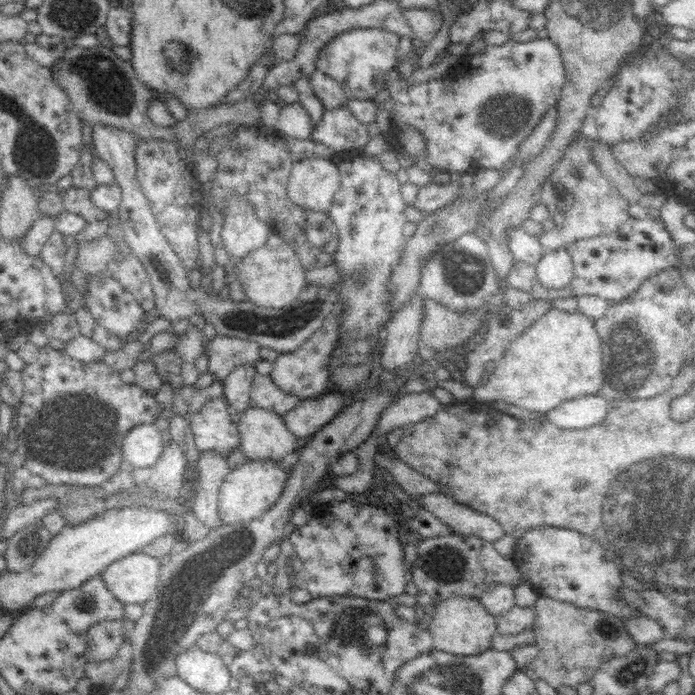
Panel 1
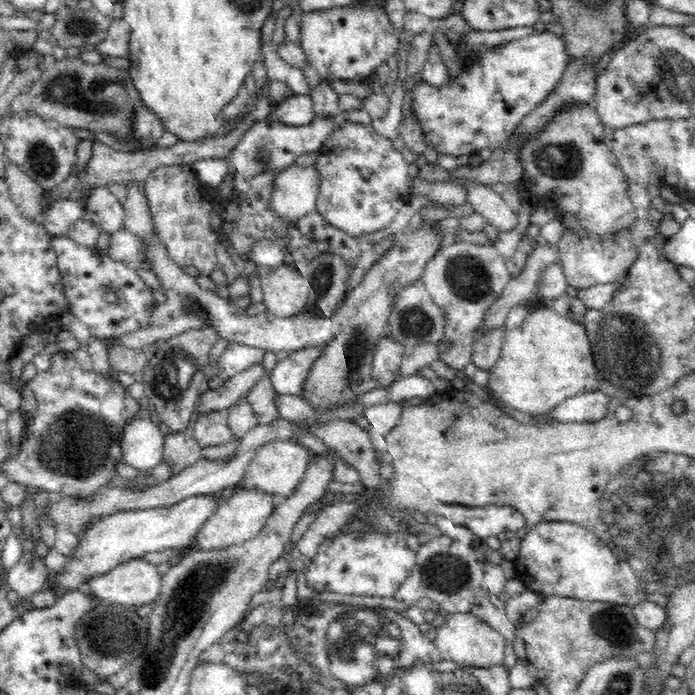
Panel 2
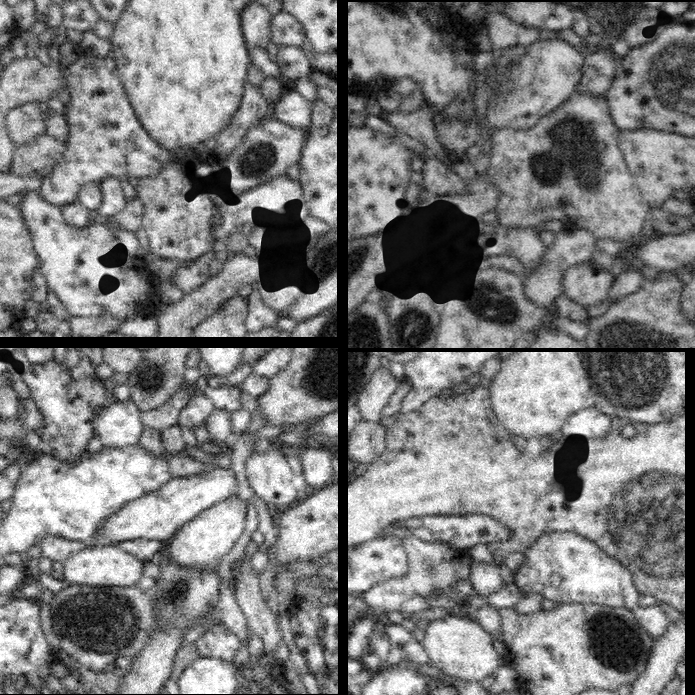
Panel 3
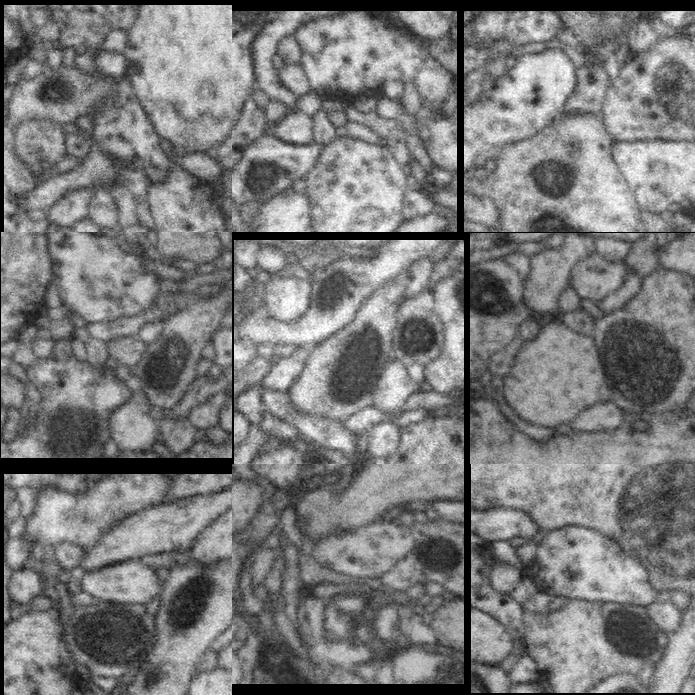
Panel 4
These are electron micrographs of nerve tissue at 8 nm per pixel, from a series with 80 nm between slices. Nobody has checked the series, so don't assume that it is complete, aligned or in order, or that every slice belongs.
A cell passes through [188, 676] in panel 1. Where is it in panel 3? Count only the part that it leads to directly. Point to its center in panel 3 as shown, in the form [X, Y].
[209, 685]

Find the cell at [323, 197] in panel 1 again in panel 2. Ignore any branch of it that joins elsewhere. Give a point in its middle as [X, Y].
[294, 191]

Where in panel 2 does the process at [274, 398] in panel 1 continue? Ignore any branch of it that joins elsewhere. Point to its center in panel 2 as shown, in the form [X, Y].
[262, 397]

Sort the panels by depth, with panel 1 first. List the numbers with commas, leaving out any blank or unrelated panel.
1, 2, 4, 3

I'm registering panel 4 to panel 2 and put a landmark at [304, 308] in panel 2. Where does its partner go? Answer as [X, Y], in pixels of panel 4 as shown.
[301, 309]

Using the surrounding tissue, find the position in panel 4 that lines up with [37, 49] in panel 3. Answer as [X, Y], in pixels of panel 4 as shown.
[51, 65]

